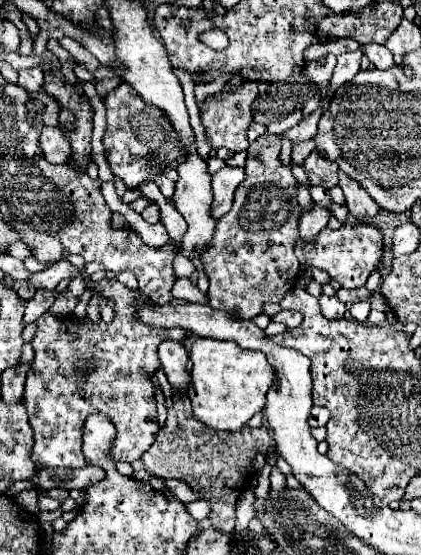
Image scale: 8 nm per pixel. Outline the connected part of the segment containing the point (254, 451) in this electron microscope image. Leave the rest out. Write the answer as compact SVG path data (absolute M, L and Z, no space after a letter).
M190 400L174 402L168 408L168 420L158 432L156 442L142 456L148 474L162 478L184 480L196 492L204 492L204 500L210 504L208 520L216 532L232 532L236 524L236 502L244 489L246 479L252 478L264 464L270 448L268 428L248 428L234 432L230 438L222 438L222 432L210 430L206 424L194 418Z

